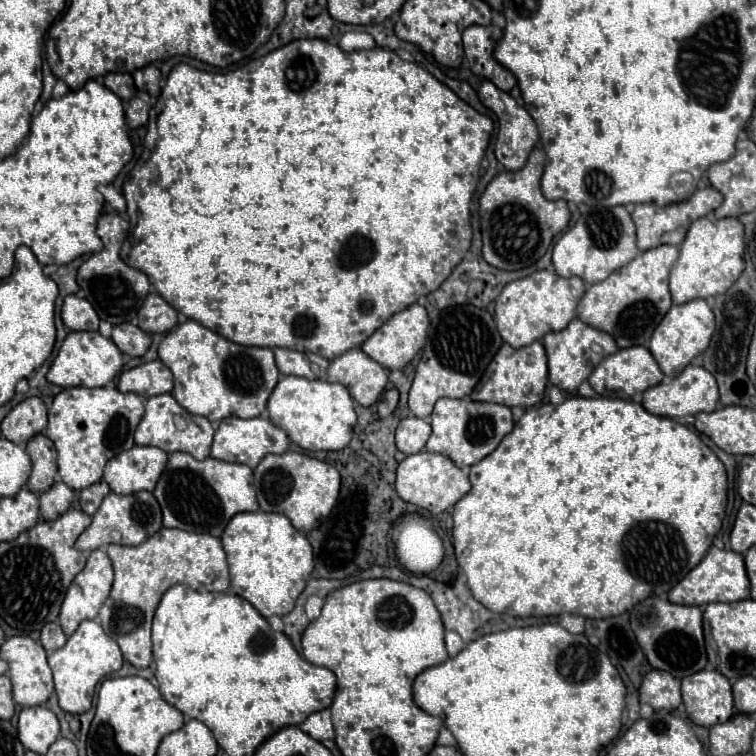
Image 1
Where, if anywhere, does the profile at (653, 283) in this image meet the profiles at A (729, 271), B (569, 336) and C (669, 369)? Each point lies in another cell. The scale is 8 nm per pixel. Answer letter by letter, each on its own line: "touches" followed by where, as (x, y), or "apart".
A: touches (669, 274)
B: touches (600, 329)
C: touches (657, 325)

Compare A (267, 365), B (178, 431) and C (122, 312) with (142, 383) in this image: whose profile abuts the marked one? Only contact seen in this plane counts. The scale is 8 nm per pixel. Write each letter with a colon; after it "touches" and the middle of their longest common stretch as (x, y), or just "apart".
A: touches (171, 372)
B: touches (158, 395)
C: apart

